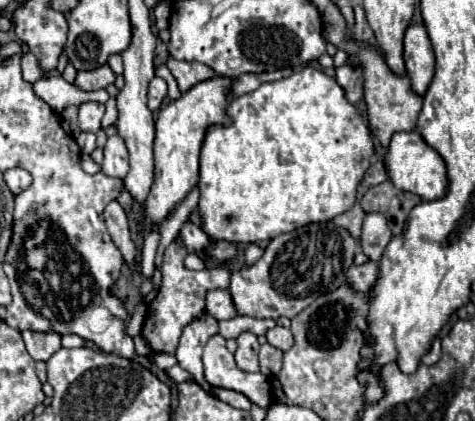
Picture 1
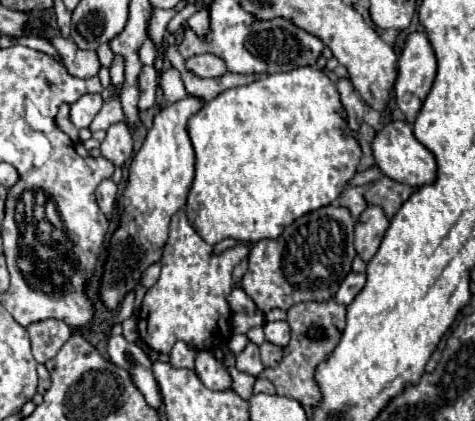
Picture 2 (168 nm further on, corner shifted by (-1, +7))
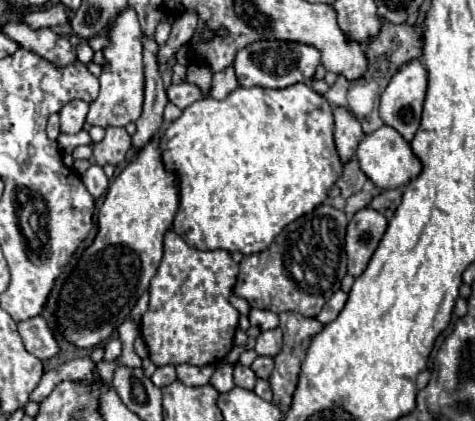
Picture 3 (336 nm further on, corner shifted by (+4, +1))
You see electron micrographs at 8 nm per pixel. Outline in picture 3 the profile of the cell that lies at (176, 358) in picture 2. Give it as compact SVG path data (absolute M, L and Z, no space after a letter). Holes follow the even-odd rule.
M163 366L163 368L157 368L155 374L151 376L151 382L157 386L157 388L163 388L163 386L169 386L171 382L175 382L177 376L175 376L175 370L173 366Z

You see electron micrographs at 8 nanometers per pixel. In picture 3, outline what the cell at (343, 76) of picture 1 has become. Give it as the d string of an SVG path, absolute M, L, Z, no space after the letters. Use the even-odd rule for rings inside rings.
M335 108L333 138L335 138L335 148L337 148L341 162L343 164L351 162L355 158L357 144L363 138L363 130L361 130L361 124L357 122L357 118L353 118L353 114L349 114L349 110L345 110L345 108Z

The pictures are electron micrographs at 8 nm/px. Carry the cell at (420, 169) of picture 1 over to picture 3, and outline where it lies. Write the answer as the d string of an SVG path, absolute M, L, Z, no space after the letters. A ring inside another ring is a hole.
M387 125L363 136L363 140L357 146L357 160L359 160L363 174L377 188L383 188L383 190L405 186L409 180L417 178L417 174L421 172L421 162L417 162L417 158L413 158L411 146L401 138L401 134L397 134L397 130L393 130L391 126Z

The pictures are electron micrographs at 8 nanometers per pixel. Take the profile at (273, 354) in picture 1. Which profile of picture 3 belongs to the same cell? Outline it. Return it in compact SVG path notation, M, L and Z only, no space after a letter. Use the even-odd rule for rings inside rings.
M257 356L255 362L251 364L251 370L257 374L257 378L267 380L269 374L271 374L271 370L273 370L273 358L269 358L269 356Z

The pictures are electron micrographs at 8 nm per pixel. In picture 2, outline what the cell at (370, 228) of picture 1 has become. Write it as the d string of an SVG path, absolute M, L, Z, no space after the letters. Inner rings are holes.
M368 206L362 214L360 220L356 222L356 252L362 256L362 260L370 260L384 238L388 230L388 218L384 216L382 208L378 206Z

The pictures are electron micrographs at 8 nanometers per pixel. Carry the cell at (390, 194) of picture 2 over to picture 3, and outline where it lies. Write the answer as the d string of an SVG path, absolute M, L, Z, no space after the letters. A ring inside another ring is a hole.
M395 188L395 190L385 190L383 194L375 196L369 206L375 208L377 212L381 212L387 220L391 220L399 204L401 204L401 190Z

